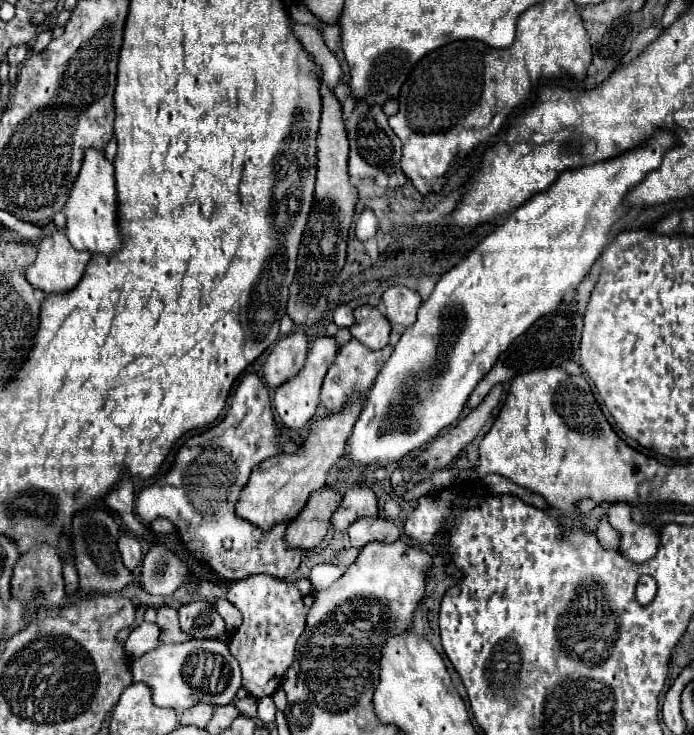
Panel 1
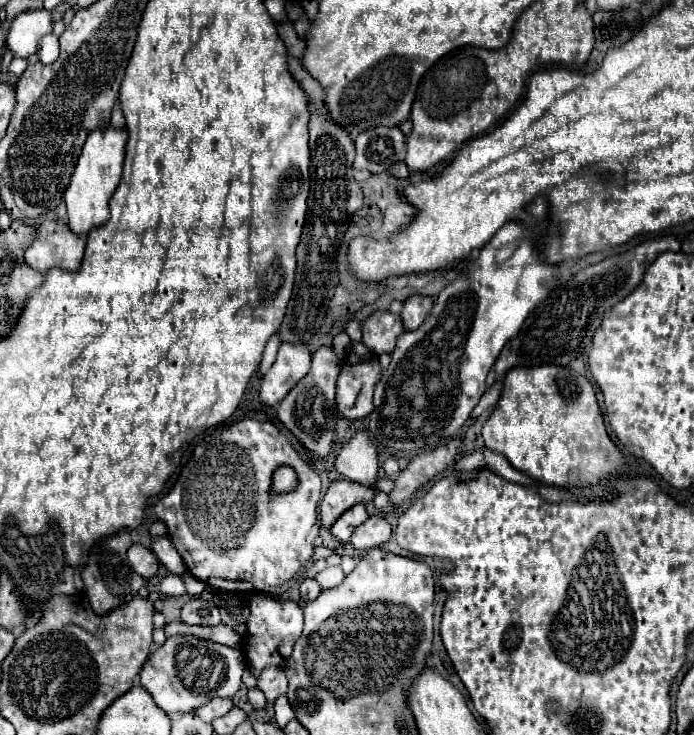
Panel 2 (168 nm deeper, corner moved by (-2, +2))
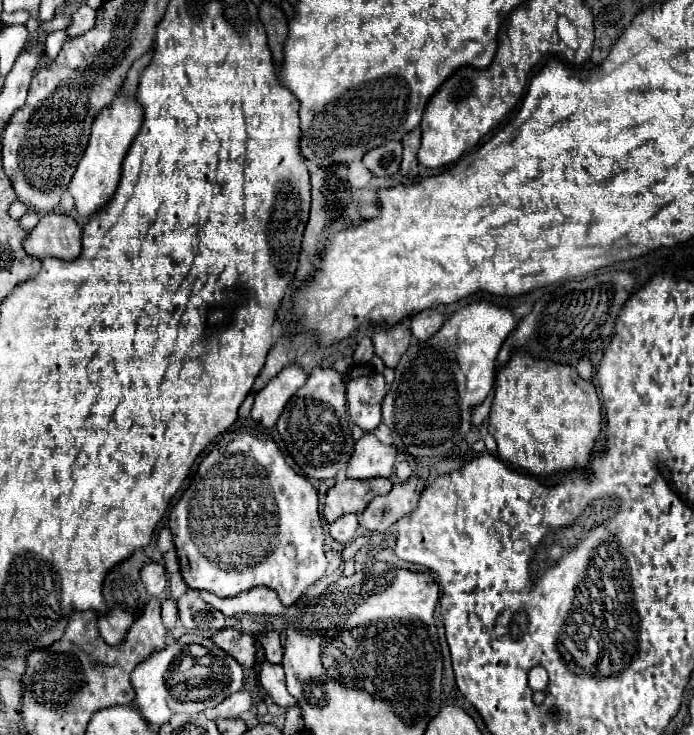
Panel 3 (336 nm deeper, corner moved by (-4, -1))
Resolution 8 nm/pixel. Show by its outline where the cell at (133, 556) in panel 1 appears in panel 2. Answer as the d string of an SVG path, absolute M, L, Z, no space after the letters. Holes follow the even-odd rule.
M133 543L127 551L127 557L129 557L129 563L131 567L145 579L153 577L157 571L159 571L159 563L157 563L157 557L143 545L139 543Z

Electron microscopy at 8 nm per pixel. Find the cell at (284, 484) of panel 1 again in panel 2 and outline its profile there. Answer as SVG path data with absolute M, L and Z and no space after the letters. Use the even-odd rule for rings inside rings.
M281 465L273 471L273 481L271 481L271 495L285 495L289 493L291 489L297 487L297 473L293 467L287 467L287 465Z

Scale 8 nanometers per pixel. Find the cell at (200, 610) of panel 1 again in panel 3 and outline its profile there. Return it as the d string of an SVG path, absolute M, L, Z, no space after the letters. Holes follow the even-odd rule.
M187 590L177 600L177 608L179 608L179 620L187 630L211 634L225 626L225 616L219 610L205 604L197 590Z

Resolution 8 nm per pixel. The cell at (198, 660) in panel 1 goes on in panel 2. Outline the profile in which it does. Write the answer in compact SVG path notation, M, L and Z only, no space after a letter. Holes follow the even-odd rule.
M175 635L149 655L139 673L139 683L165 713L187 713L213 697L233 697L241 687L243 669L245 657L237 647L225 647L193 635ZM187 675L193 675L193 681L183 683Z

